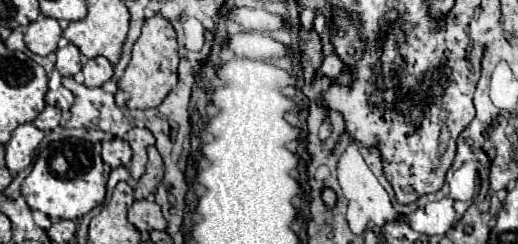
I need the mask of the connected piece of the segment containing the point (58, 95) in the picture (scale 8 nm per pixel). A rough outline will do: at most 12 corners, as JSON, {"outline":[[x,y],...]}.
{"outline":[[66,88],[48,90],[48,104],[62,108],[72,106],[74,96]]}

